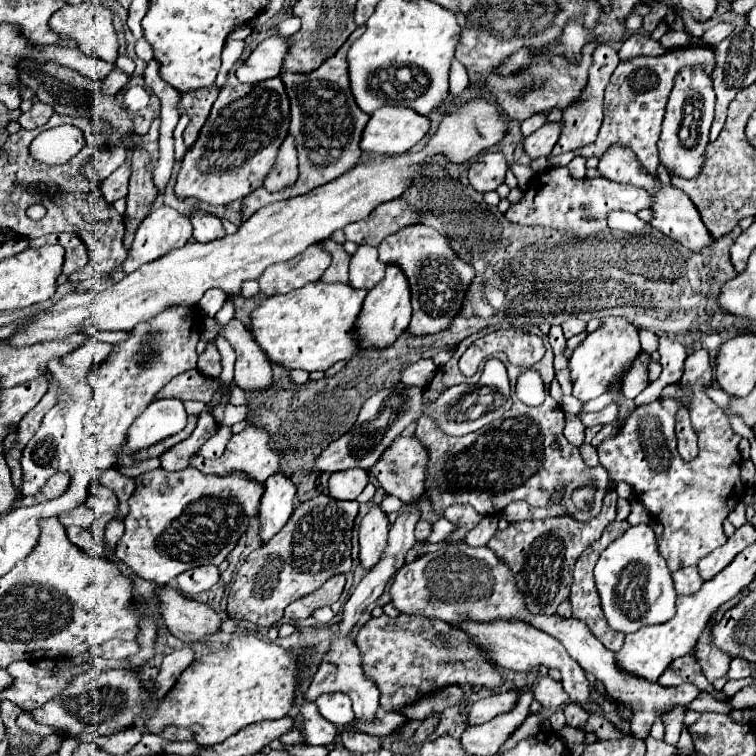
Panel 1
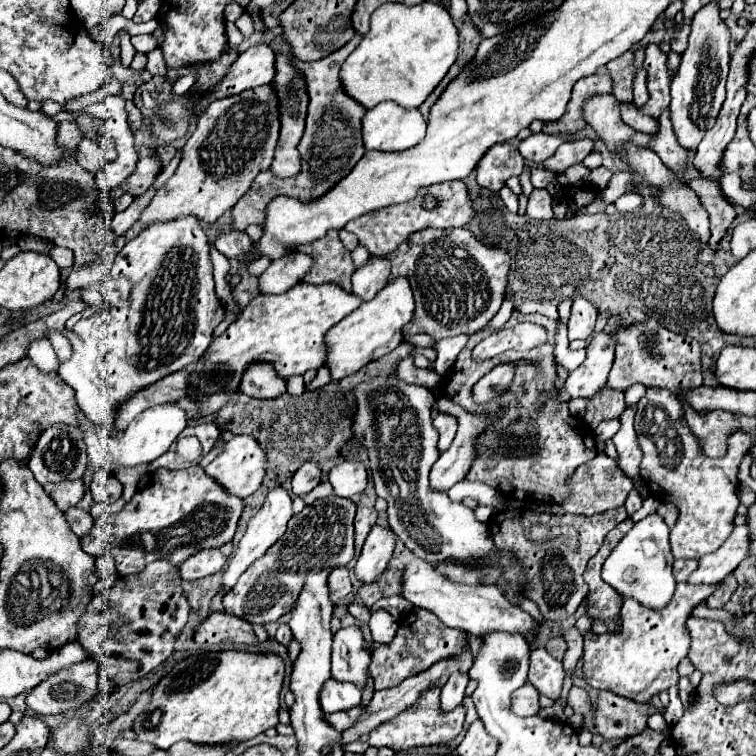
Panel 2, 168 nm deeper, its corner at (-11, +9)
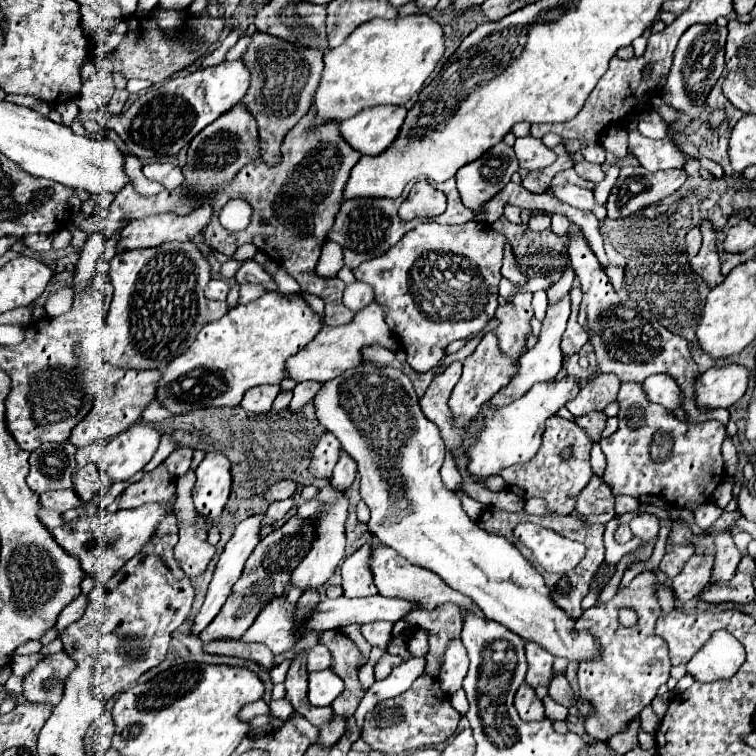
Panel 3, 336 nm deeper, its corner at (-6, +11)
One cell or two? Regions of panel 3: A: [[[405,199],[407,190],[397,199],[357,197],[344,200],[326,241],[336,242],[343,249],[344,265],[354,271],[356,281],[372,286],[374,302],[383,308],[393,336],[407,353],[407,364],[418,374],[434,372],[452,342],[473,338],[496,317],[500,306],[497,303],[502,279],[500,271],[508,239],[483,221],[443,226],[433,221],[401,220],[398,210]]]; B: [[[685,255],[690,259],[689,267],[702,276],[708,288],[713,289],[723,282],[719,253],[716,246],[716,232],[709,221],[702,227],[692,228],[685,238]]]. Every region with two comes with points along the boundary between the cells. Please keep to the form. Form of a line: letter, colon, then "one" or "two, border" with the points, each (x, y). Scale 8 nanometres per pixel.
A: two, border (422, 222), (412, 227), (394, 246), (384, 253), (363, 261), (353, 270)
B: two, border (700, 227), (701, 245), (698, 251), (689, 258)

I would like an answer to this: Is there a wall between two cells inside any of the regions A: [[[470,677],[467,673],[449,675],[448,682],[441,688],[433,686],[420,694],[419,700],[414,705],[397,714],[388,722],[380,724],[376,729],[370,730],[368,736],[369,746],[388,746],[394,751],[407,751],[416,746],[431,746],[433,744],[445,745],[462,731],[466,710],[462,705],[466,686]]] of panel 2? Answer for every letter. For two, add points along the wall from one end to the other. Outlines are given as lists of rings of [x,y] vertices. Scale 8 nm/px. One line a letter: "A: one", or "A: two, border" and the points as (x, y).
A: two, border (441, 689), (439, 705), (442, 710), (446, 712), (461, 705)

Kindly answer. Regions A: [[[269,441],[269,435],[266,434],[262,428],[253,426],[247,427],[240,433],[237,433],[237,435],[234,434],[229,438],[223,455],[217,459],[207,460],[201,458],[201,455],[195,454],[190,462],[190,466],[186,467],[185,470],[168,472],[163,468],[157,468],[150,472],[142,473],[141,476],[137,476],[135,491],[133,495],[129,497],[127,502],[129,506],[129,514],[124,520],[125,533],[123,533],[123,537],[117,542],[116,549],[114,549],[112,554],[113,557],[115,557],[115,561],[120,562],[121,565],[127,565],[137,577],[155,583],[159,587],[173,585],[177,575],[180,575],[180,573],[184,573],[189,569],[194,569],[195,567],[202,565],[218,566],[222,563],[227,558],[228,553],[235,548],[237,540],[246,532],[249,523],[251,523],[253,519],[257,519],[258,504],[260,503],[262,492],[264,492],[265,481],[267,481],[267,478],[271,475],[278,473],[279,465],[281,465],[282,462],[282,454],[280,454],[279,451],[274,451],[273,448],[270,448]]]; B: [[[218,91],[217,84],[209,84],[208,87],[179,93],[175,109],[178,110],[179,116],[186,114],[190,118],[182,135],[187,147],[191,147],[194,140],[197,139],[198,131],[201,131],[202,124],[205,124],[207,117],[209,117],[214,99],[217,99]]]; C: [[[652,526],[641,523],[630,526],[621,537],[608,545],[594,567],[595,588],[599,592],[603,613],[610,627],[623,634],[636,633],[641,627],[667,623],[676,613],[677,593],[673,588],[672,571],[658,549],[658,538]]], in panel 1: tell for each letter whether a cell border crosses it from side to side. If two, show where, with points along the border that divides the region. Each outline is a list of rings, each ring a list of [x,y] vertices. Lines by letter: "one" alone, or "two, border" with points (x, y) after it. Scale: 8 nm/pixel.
A: two, border (190, 466), (193, 465), (208, 474), (224, 476), (240, 473), (251, 481), (263, 484)
B: one
C: one

